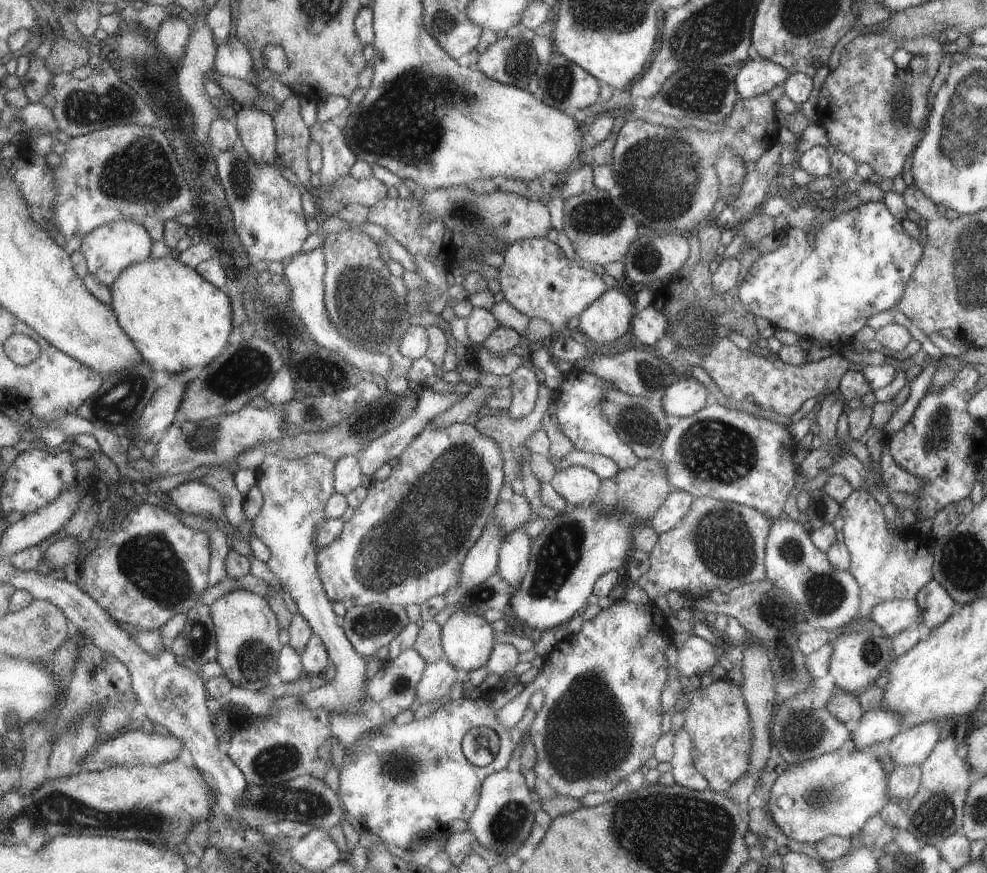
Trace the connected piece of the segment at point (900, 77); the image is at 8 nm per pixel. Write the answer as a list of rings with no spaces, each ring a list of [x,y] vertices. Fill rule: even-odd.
[[[889,30],[865,32],[851,39],[841,50],[838,66],[827,74],[819,89],[817,122],[824,128],[828,136],[828,144],[835,151],[850,156],[857,165],[869,164],[875,174],[881,179],[891,178],[902,172],[903,162],[915,150],[919,138],[922,137],[929,110],[927,110],[927,92],[929,84],[937,72],[942,57],[941,44],[933,36],[919,36],[919,38],[893,38]],[[903,48],[911,56],[919,56],[925,62],[921,72],[913,72],[909,67],[899,69],[890,59],[895,50]]]

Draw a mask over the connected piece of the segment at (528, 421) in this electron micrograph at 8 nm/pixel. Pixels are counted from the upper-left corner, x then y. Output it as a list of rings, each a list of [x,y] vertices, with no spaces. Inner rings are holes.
[[[539,384],[537,388],[537,402],[533,406],[533,410],[525,418],[521,420],[511,420],[509,414],[505,409],[492,412],[483,412],[478,414],[478,421],[475,424],[479,429],[479,434],[483,434],[487,438],[491,438],[499,452],[501,452],[501,464],[503,465],[503,484],[502,486],[512,486],[514,489],[519,490],[519,482],[517,482],[517,476],[519,476],[519,446],[524,443],[524,440],[535,428],[541,426],[542,418],[545,416],[547,411],[547,406],[549,402],[553,399],[553,390]]]

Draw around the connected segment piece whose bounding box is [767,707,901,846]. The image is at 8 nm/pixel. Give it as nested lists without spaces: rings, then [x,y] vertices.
[[[877,707],[861,715],[849,741],[837,750],[787,765],[770,787],[767,801],[776,829],[787,838],[811,846],[828,835],[855,840],[865,820],[890,801],[885,782],[889,769],[882,759],[873,756],[870,746],[886,742],[899,728],[899,714]]]

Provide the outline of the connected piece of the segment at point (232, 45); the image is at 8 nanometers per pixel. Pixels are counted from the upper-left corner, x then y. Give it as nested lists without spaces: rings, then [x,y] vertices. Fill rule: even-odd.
[[[229,36],[227,42],[218,47],[214,70],[255,83],[255,66],[253,58],[237,36]]]

